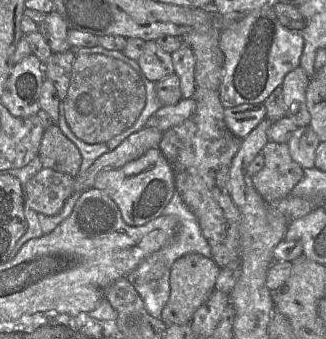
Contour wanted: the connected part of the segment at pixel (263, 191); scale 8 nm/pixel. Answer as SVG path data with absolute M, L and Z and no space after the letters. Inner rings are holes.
M268 141L261 152L264 166L252 176L252 183L267 203L276 203L290 195L304 169L292 159L287 143Z

